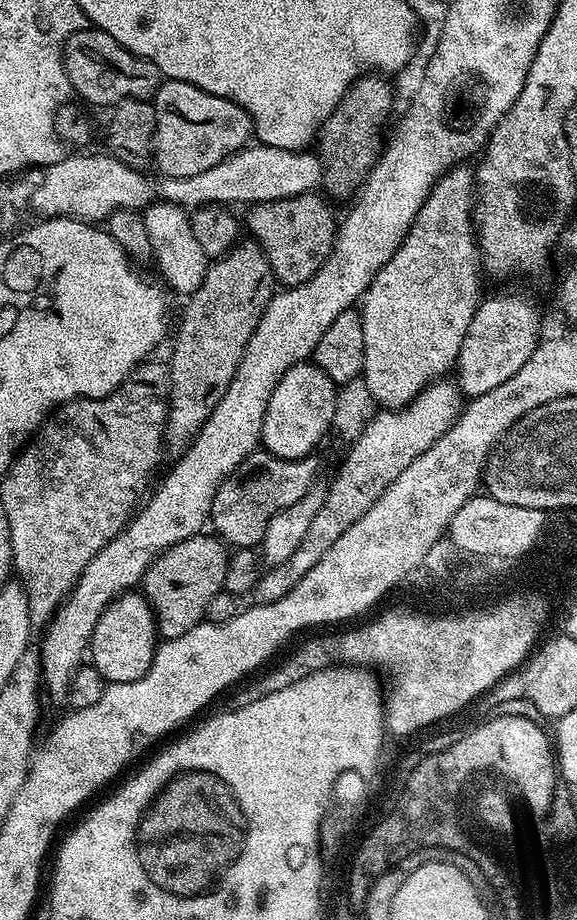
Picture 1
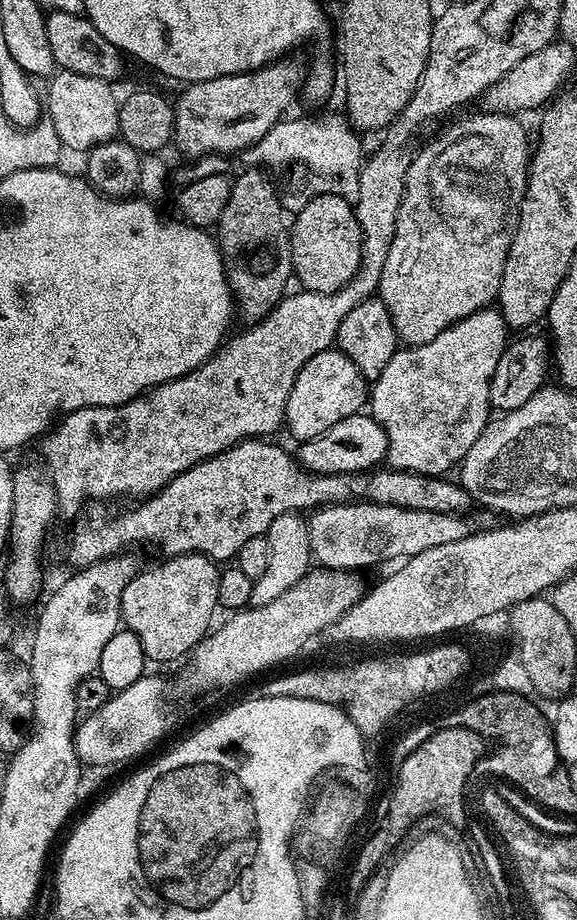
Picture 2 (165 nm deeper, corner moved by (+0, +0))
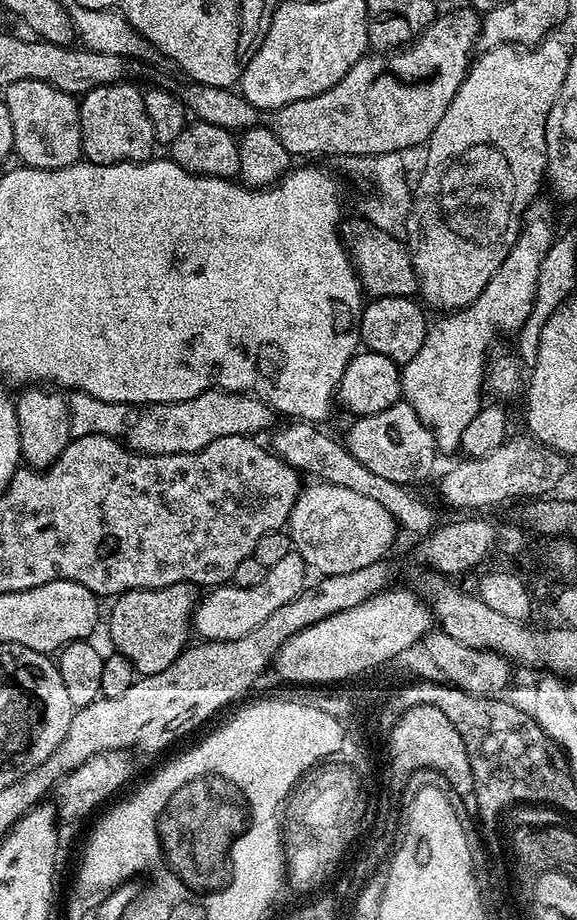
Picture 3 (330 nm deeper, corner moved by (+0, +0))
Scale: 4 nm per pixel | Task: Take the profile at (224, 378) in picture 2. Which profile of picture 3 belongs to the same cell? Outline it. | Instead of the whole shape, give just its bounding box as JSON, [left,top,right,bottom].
[126,390,273,456]

